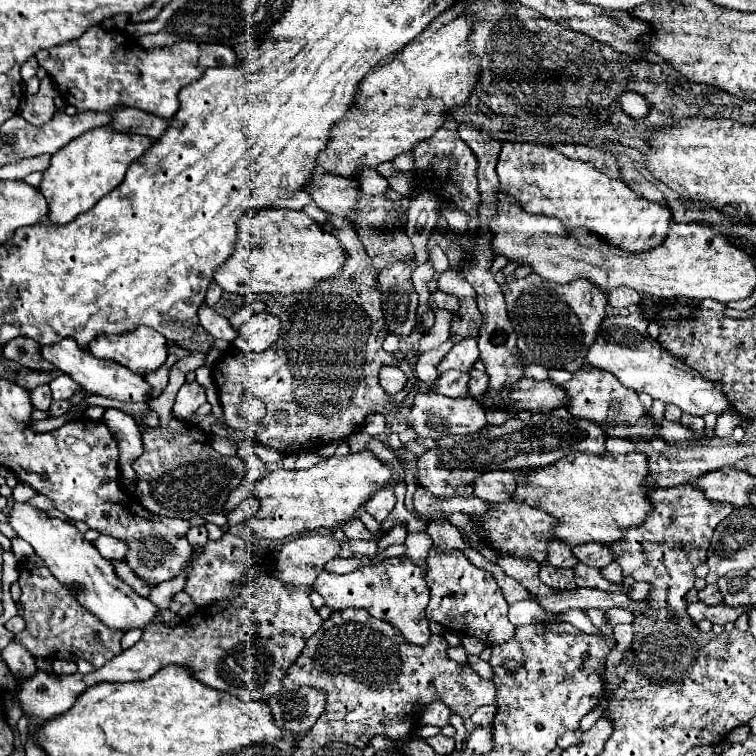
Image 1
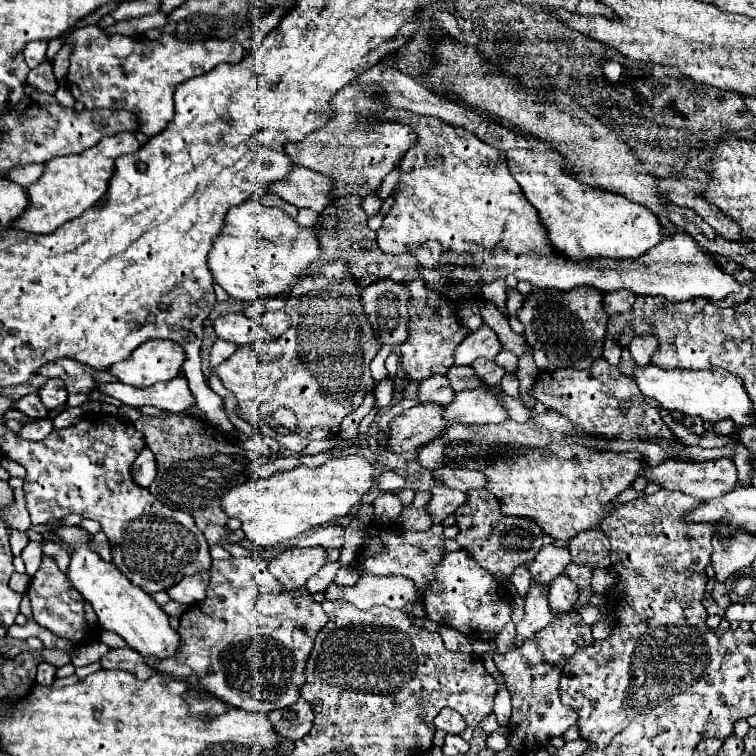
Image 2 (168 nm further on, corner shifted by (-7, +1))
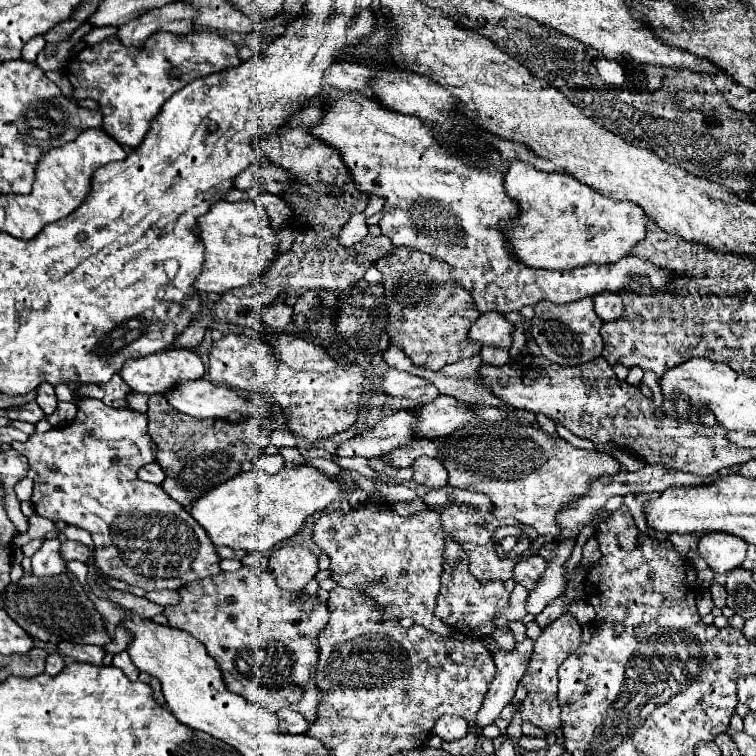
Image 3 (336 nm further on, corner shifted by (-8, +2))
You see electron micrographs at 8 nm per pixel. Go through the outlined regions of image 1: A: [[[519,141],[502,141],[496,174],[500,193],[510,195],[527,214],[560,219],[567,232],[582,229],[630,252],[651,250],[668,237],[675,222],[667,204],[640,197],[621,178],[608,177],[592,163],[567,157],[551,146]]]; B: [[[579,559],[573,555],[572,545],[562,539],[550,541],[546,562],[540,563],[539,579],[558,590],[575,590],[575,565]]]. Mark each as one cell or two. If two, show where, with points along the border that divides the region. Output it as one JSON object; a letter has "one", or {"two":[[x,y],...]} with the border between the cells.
{"A":"one","B":{"two":[[545,562],[555,566],[573,568]]}}

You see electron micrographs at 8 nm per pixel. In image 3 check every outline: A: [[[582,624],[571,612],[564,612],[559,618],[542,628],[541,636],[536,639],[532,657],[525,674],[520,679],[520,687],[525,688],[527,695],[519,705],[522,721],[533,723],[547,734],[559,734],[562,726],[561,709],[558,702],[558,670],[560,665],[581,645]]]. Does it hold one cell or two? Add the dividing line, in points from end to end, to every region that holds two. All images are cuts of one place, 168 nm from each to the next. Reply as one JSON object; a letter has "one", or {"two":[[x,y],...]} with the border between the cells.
{"A":"one"}

